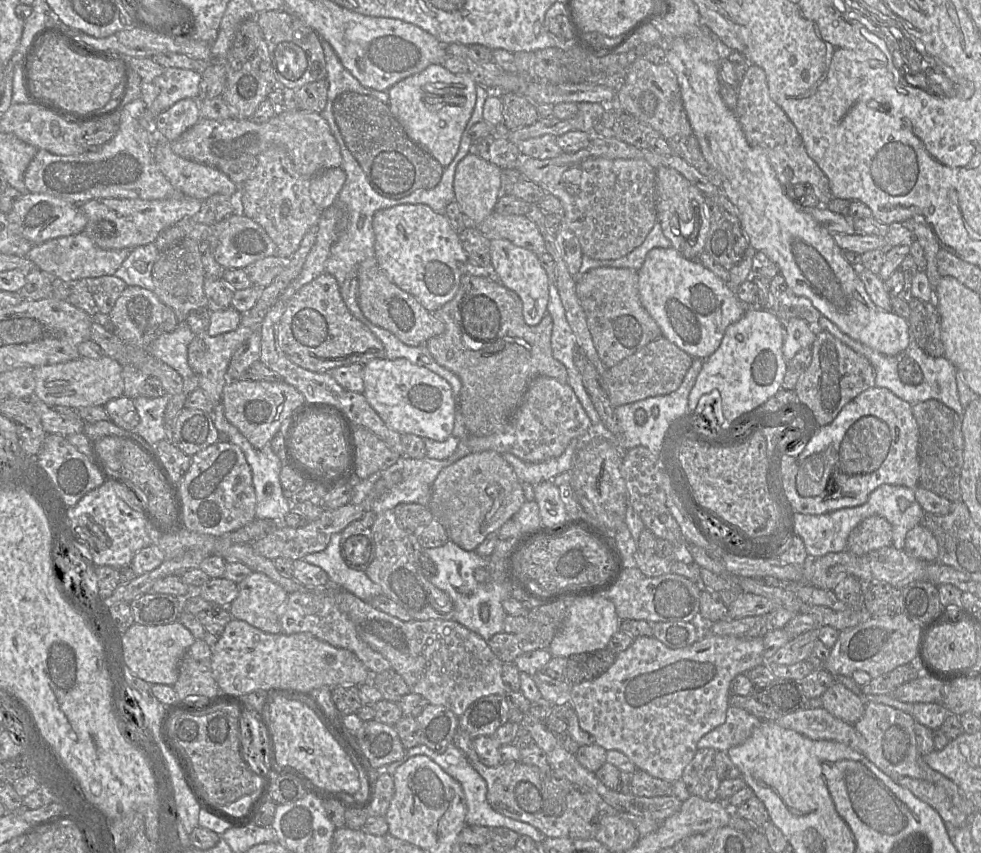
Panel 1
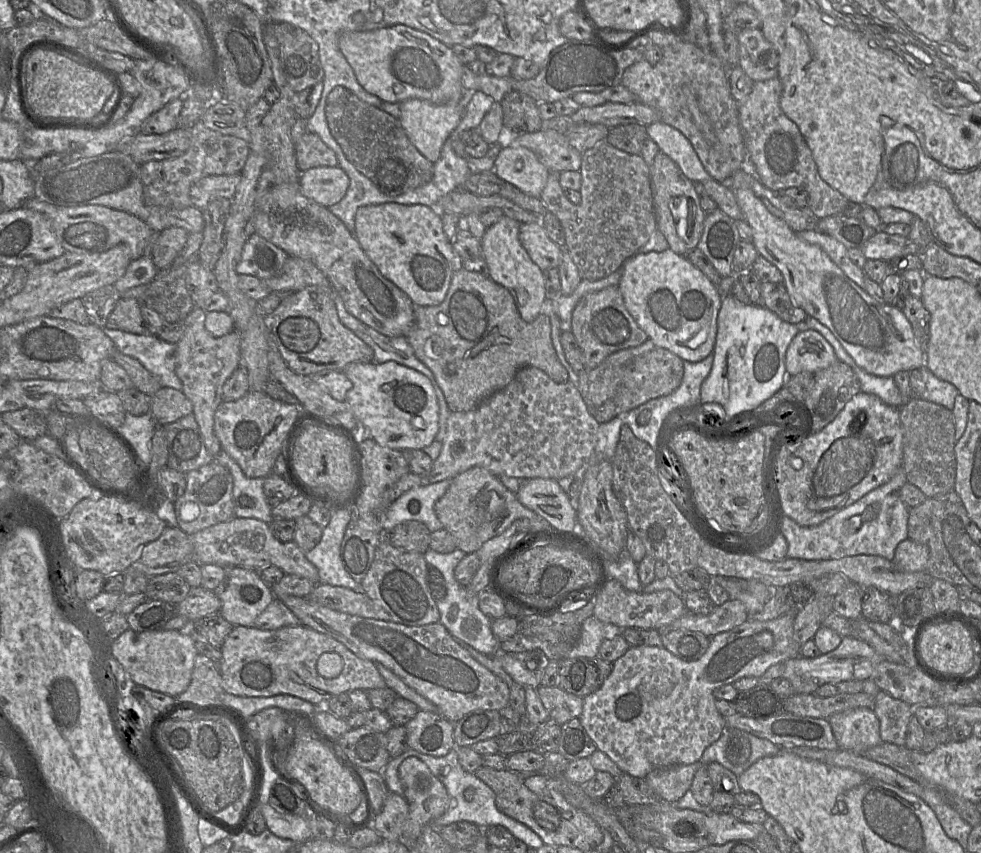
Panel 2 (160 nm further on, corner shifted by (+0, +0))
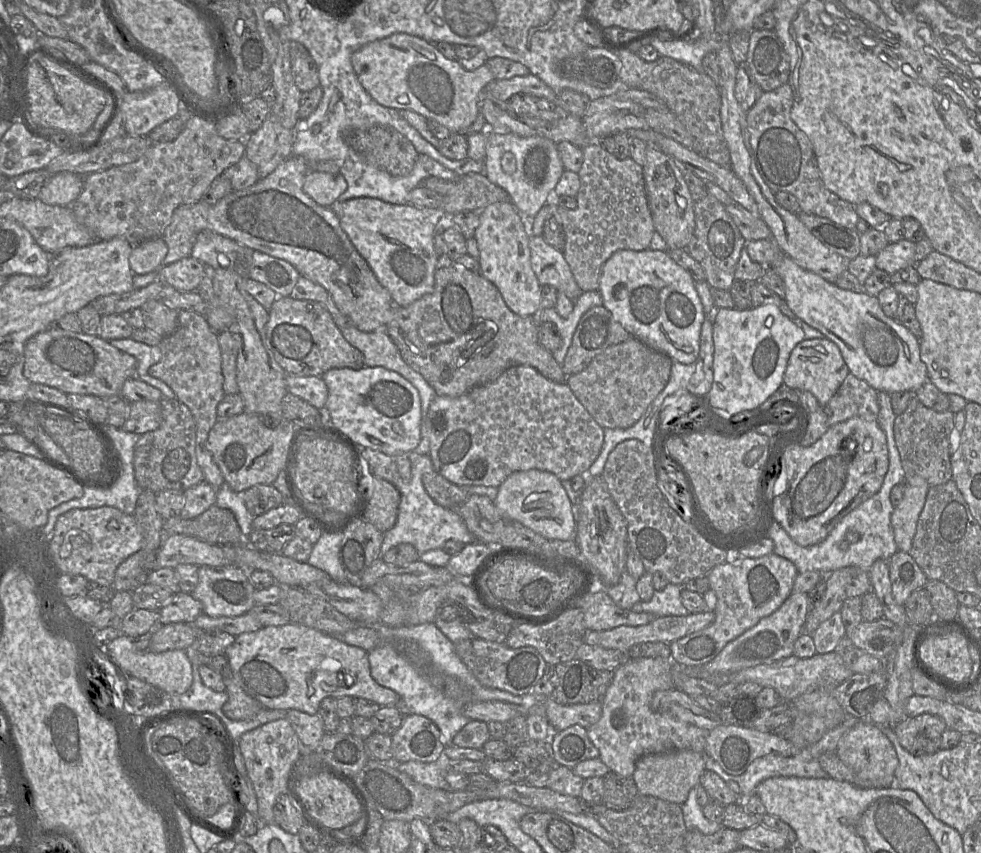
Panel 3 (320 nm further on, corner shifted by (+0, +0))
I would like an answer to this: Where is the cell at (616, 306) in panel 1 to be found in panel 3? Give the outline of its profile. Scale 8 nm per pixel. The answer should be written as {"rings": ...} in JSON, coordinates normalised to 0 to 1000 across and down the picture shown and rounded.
{"rings":[[[615,358],[600,362],[592,372],[585,389],[573,427],[575,438],[579,442],[594,435],[621,406],[636,401],[642,395],[642,390]]]}

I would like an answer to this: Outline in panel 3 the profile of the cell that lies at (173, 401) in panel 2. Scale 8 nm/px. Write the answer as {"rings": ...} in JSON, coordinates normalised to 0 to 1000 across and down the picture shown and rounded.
{"rings":[[[163,470],[134,471],[133,485],[123,503],[147,509],[162,502],[166,492]]]}

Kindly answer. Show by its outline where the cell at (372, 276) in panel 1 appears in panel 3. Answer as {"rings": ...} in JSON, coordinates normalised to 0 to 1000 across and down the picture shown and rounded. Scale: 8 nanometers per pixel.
{"rings":[[[296,183],[277,203],[264,210],[259,217],[235,226],[213,239],[205,236],[186,240],[176,249],[174,260],[165,274],[171,295],[165,312],[171,312],[183,304],[193,301],[200,275],[206,270],[214,270],[229,277],[244,287],[265,294],[298,309],[306,324],[310,324],[327,334],[337,346],[346,365],[356,379],[366,387],[380,389],[392,386],[399,374],[403,359],[397,341],[384,328],[372,304],[365,297],[347,264],[346,256],[337,243],[329,243],[317,233],[309,223],[311,208],[315,202],[312,188],[306,183]]]}

